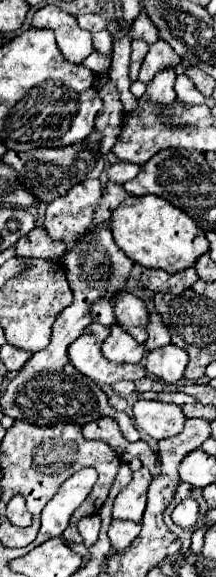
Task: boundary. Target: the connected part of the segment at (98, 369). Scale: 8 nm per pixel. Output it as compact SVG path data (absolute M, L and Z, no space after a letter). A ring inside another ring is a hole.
M89 324L87 330L69 346L71 364L97 384L113 384L119 380L141 380L147 376L141 364L115 364L105 360L101 342L109 336L109 328L101 324Z

